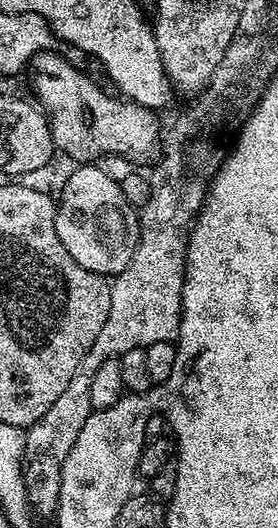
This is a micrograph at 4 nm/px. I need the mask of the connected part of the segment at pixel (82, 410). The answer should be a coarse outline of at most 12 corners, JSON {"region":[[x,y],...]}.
{"region":[[261,95],[195,97],[150,170],[102,332],[26,430],[24,494],[60,497],[103,361],[176,340],[189,232]]}

